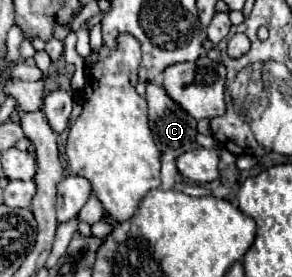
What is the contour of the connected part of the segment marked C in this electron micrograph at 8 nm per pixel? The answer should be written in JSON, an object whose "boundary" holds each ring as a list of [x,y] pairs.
{"boundary":[[[146,83],[148,123],[162,161],[174,161],[178,155],[194,149],[198,125],[176,101],[170,99],[166,89],[156,83]]]}

